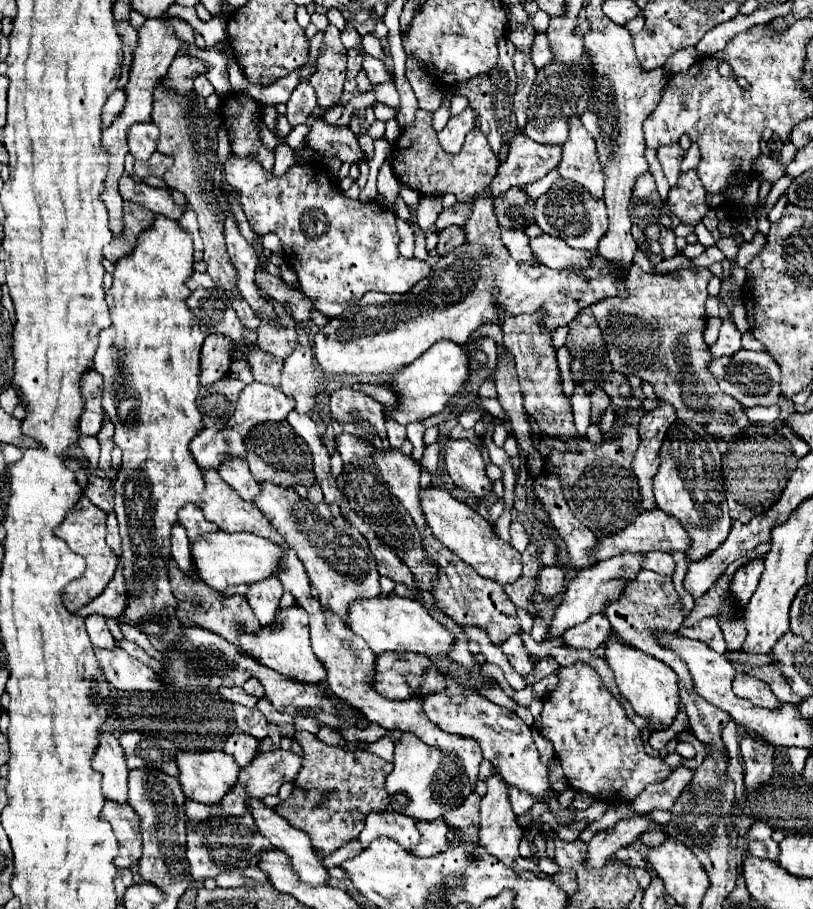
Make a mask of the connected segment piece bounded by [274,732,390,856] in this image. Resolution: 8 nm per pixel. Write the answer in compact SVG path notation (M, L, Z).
M298 732L294 738L304 748L304 762L290 798L280 802L274 812L292 822L292 826L308 832L312 846L322 856L328 856L352 838L358 838L370 812L388 810L390 802L384 790L384 778L390 772L390 762L376 754L360 750L346 752L338 746L322 744L310 732Z

